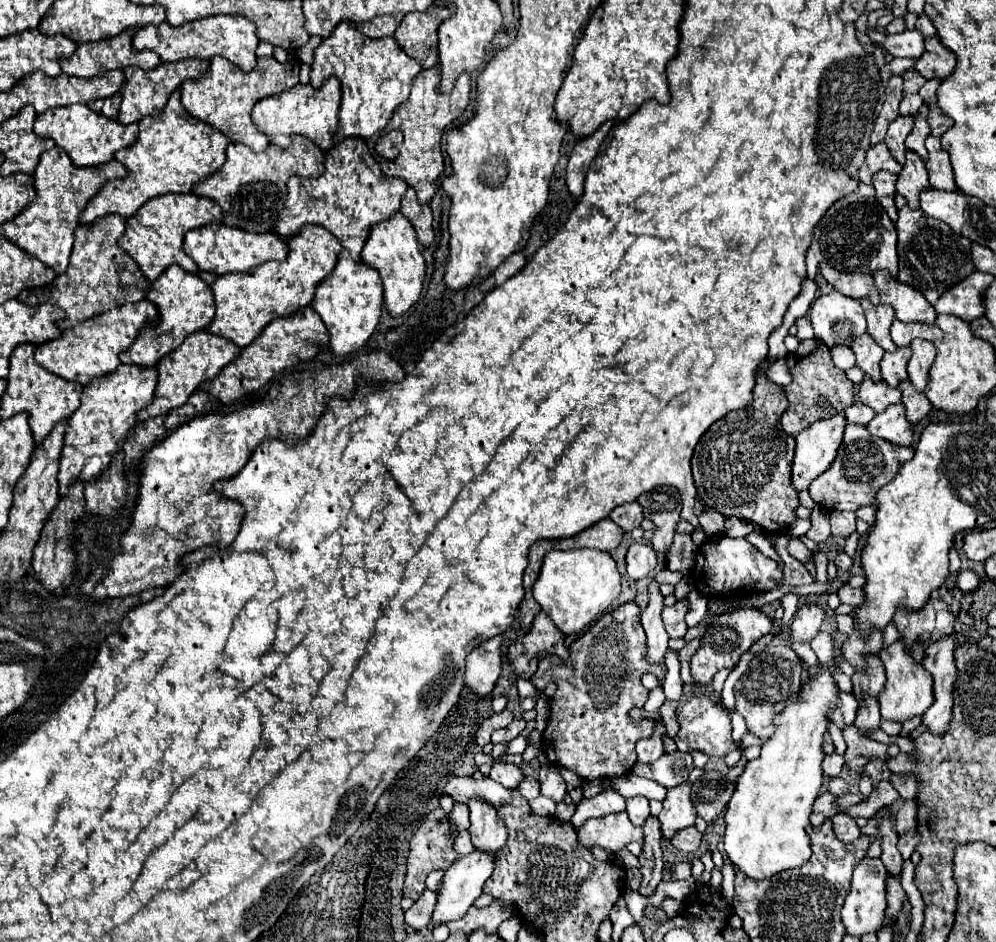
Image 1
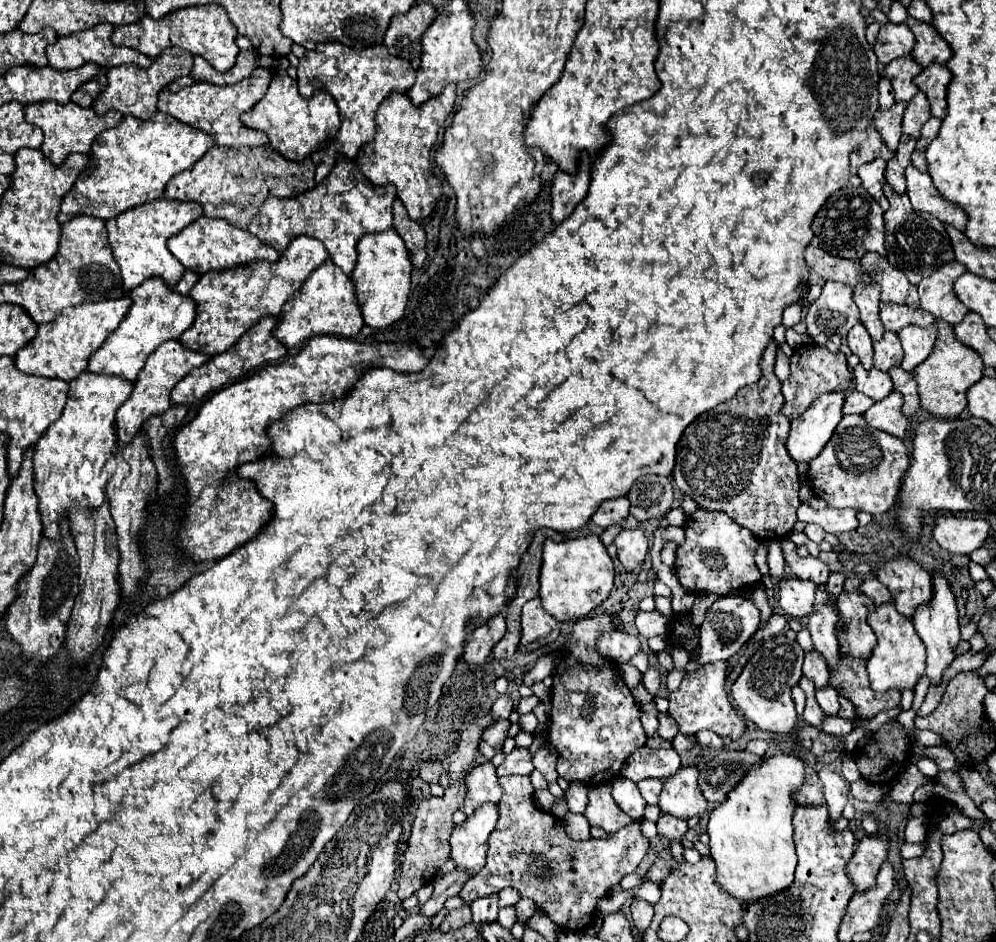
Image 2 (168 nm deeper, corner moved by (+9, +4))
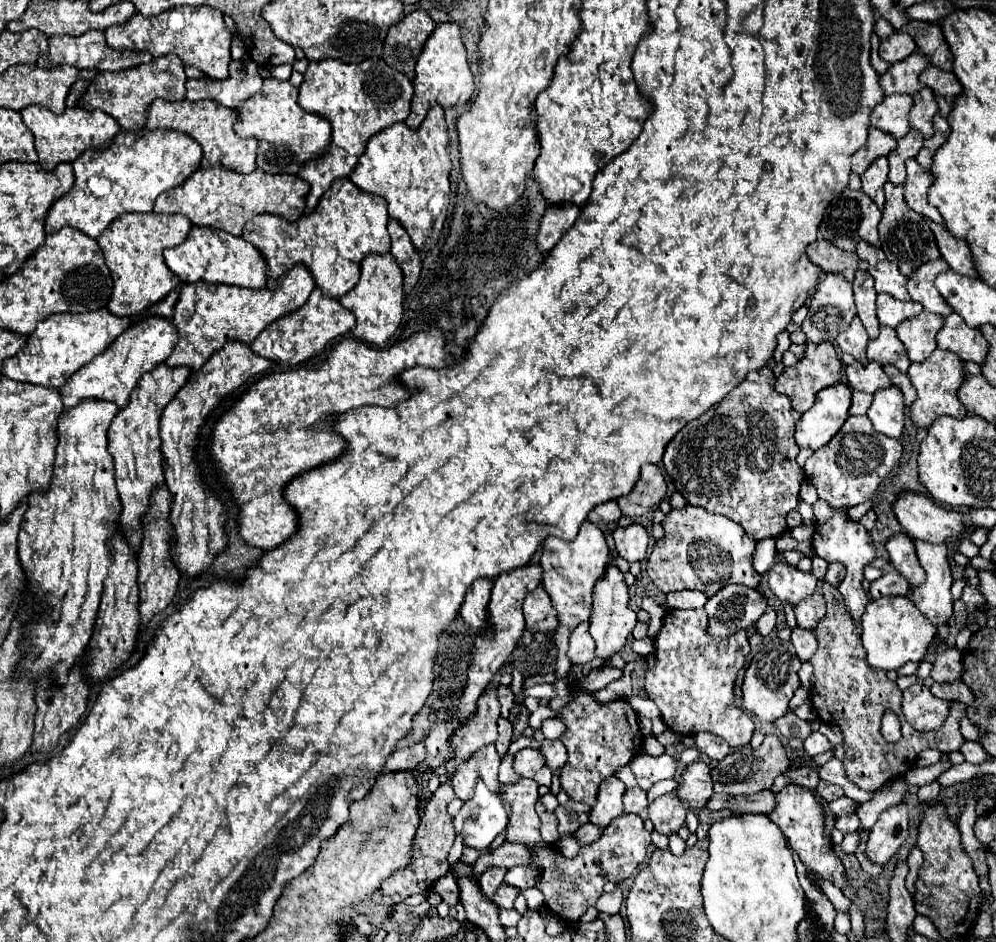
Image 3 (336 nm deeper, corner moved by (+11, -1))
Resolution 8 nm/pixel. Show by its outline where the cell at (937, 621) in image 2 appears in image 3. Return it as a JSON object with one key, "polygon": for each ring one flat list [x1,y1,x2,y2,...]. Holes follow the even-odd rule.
{"polygon":[[915,539,917,557,925,569,925,581,921,587,913,589,911,599,917,609,929,617,933,625,947,623,953,613,951,601,951,565,947,559,947,545,933,545,921,539]]}

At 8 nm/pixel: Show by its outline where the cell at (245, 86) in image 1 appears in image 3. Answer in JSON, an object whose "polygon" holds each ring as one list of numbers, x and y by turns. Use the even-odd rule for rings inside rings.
{"polygon":[[155,99,147,109,147,123,145,129,171,129,181,131,195,139,201,149,201,167,223,167,235,173,251,173,255,169,255,155,257,155,257,139,241,139,233,131,233,123,237,123,237,111,221,107,213,101,177,101,169,103,163,99]]}

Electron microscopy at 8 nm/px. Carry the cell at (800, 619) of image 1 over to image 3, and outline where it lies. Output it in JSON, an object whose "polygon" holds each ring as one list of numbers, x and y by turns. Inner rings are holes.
{"polygon":[[787,561,775,563,769,573,769,587,771,591,781,599,789,603,797,603,805,599,805,595,811,595,817,587,817,579,811,573,805,573,797,569,795,565,789,565]]}

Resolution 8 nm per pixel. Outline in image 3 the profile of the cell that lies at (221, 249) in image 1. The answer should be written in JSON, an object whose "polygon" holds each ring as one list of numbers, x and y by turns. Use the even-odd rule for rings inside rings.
{"polygon":[[191,227,187,239,167,249,165,263,171,271,177,273,177,277,183,283,225,283,225,285,237,285,245,289,263,289,267,275,265,275,265,261,261,259,261,253,257,247,247,243,243,237,233,237,225,231,209,229,209,227]]}

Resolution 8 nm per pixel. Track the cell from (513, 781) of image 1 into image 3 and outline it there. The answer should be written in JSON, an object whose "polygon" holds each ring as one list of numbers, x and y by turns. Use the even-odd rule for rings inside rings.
{"polygon":[[521,749,515,753,513,769,521,777,533,777,543,765,545,765,545,757,541,755,539,749]]}

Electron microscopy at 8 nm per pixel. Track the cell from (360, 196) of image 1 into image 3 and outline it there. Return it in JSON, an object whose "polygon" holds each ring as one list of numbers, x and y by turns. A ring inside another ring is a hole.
{"polygon":[[345,177,337,179,329,191,325,191,317,207,309,215,303,215,297,223,289,223,277,215,257,215,245,225,243,239,253,243,267,263,267,289,275,289,281,275,285,275,289,267,301,263,309,269,323,295,341,297,357,285,365,255,383,255,389,251,391,239,387,223,389,217,385,199,357,189]]}

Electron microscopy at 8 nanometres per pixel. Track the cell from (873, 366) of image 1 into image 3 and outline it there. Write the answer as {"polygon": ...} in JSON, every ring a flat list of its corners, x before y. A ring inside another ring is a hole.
{"polygon":[[855,317,851,321,851,325,843,333,839,333,835,339,835,343,839,345,839,349,843,353,851,353,861,363,867,363,867,357,865,357,867,341,869,341,869,337,867,337,867,331,865,331,859,317]]}

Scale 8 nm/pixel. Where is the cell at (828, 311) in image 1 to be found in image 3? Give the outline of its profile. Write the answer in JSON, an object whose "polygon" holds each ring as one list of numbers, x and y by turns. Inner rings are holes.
{"polygon":[[825,273,817,283,815,293,811,295,809,311,805,321,801,323,801,329,809,341,833,341,841,331,845,331,845,327,849,327,855,315,857,315,857,307,853,301,851,283,839,273]]}

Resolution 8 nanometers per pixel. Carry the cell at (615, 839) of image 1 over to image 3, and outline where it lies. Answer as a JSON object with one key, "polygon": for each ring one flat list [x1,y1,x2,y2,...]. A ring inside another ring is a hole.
{"polygon":[[615,775,605,779,605,783,601,783,601,791,599,791,597,803,593,807,591,823,597,823,599,827,607,827,615,817,619,817,623,813,621,797,623,797,625,789,627,789,625,783,621,783]]}

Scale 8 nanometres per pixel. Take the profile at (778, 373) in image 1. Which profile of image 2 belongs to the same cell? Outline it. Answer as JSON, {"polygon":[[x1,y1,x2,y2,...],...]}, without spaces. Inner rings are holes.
{"polygon":[[779,350,777,352,777,362,775,362,775,374,781,382,785,382,789,378,789,358]]}

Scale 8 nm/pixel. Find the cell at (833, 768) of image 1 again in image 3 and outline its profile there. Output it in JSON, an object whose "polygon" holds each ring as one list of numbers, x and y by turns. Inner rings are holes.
{"polygon":[[815,731,815,733,811,733,807,739,805,739,805,743,803,743,803,749,805,749,805,753,807,755,819,755,819,753,825,753,825,751,829,751,831,749,831,743,827,741,827,737,825,735,821,735,819,731]]}

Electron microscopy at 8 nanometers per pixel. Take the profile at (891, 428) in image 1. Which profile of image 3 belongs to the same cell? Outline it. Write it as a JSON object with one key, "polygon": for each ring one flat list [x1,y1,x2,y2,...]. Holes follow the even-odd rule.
{"polygon":[[893,385,877,391,867,415,873,421,875,431,899,439,905,419,905,403,901,391]]}

